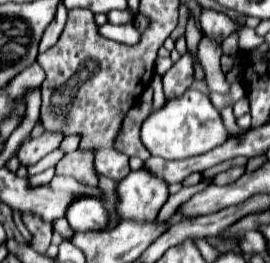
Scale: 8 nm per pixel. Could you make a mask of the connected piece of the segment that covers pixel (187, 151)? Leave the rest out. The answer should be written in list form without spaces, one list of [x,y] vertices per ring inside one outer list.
[[[186,89],[182,95],[172,97],[164,103],[164,107],[152,111],[140,127],[140,141],[150,151],[150,155],[162,159],[186,159],[198,153],[206,153],[220,145],[228,137],[228,131],[220,119],[220,113],[212,107],[208,95]]]

